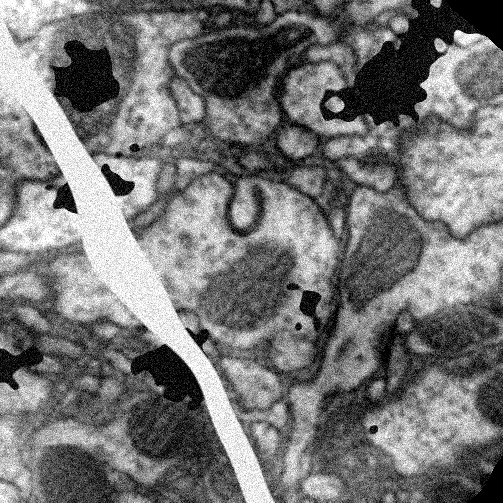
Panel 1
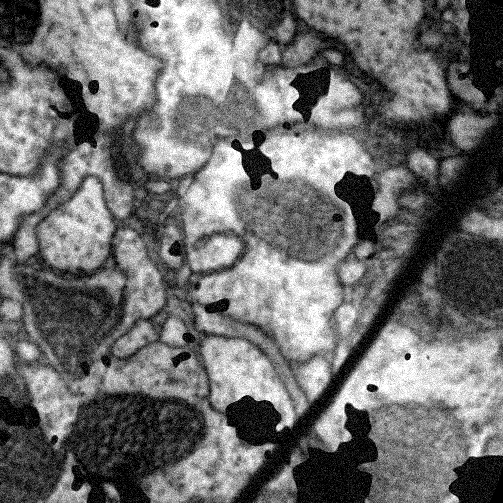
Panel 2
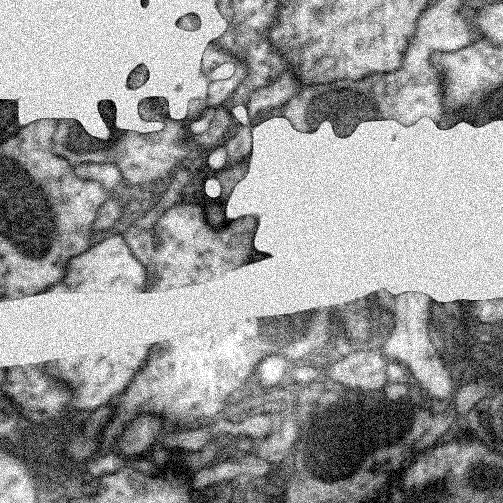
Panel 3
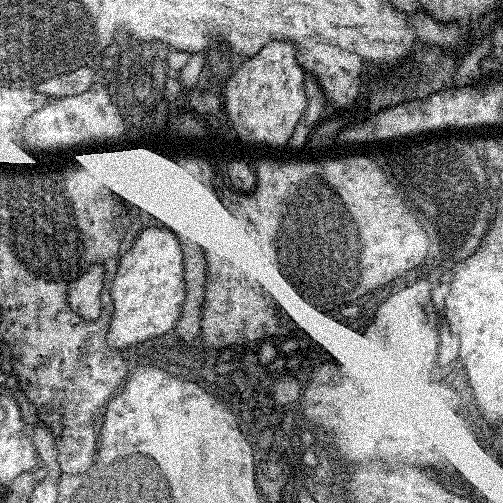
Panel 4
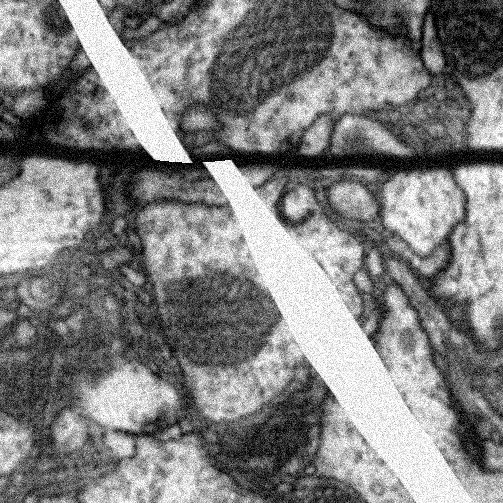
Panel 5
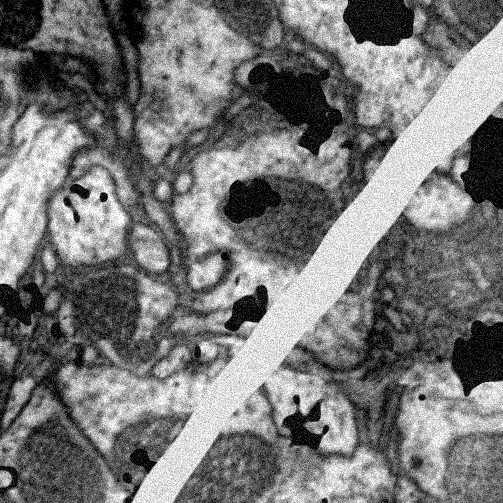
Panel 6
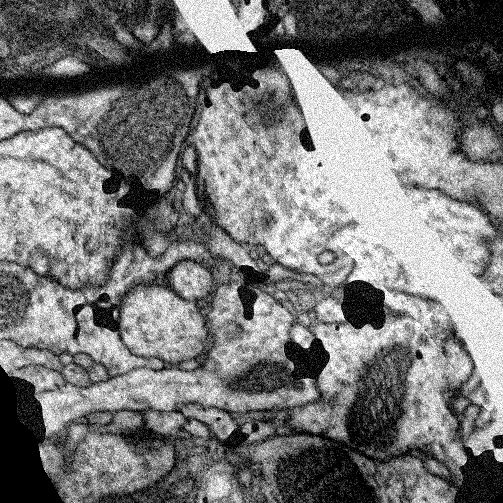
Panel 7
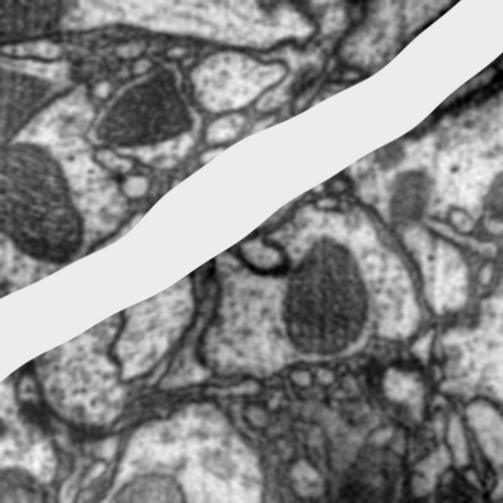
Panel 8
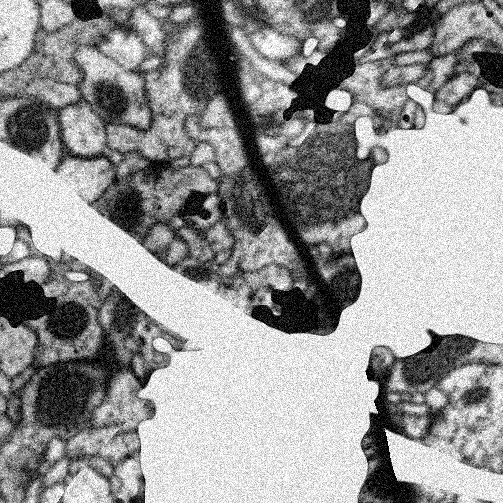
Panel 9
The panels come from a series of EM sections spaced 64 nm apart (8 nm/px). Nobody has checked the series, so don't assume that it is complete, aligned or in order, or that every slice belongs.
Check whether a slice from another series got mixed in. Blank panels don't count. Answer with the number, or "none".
9

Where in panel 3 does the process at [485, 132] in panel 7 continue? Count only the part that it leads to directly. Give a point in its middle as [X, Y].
[139, 438]

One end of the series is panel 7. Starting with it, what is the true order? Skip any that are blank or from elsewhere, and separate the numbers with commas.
7, 3, 1, 2, 8, 6, 5, 4

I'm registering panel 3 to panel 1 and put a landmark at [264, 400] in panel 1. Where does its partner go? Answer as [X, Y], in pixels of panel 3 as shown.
[379, 373]

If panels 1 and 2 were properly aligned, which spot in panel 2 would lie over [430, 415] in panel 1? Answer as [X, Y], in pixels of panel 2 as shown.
[349, 1]

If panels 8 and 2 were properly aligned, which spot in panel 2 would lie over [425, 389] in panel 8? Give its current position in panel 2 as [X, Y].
[432, 176]

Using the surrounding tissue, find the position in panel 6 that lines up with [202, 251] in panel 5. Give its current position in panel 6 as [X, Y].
[274, 279]

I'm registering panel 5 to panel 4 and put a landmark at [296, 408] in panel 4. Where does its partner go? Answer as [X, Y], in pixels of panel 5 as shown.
[97, 312]

